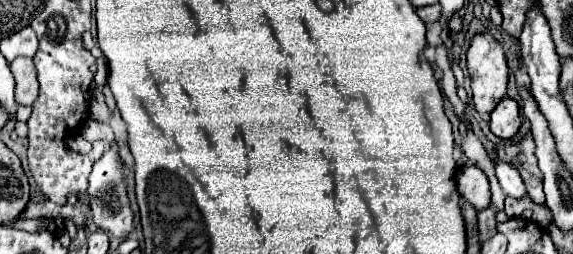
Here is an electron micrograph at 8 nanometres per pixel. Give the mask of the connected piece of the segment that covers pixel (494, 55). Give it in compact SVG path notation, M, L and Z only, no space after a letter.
M477 33L471 39L471 45L467 49L467 69L471 77L471 89L473 89L473 103L479 113L491 113L495 105L503 99L507 89L507 63L501 43L493 37L487 39L487 33Z

